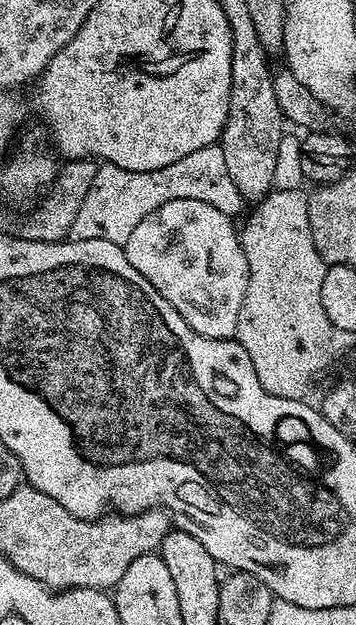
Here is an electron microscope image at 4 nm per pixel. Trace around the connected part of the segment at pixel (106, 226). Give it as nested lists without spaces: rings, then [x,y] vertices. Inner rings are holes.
[[[222,144],[201,147],[157,171],[125,171],[116,165],[100,164],[73,222],[70,240],[105,239],[114,245],[126,246],[129,235],[133,235],[133,227],[137,227],[145,215],[173,199],[197,199],[209,203],[209,207],[217,207],[217,211],[229,218],[238,218],[245,202],[241,191],[237,191],[237,183],[233,183],[229,175],[229,167],[225,167]]]

